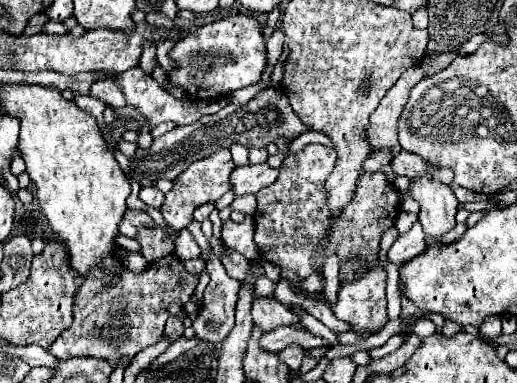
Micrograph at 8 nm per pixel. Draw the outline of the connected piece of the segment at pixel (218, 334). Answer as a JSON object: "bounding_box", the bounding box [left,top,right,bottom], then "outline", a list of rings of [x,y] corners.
{"bounding_box":[188,220,240,344],"outline":[[[194,220],[194,222],[188,226],[188,230],[192,232],[194,240],[198,242],[198,246],[200,246],[200,250],[202,250],[202,258],[206,258],[206,268],[204,268],[204,270],[210,274],[210,284],[208,284],[208,288],[206,288],[206,292],[204,292],[204,308],[202,308],[202,312],[198,314],[198,318],[194,320],[192,328],[196,330],[196,336],[198,336],[198,338],[208,340],[208,342],[214,342],[214,344],[220,344],[220,342],[224,342],[226,334],[230,334],[230,330],[232,330],[232,326],[234,326],[234,310],[236,310],[236,300],[238,300],[240,282],[232,280],[232,278],[226,274],[226,270],[224,270],[220,258],[212,252],[210,244],[208,244],[208,238],[206,238],[204,232],[200,230],[200,222]]]}

